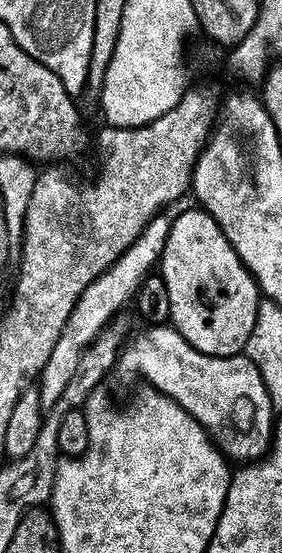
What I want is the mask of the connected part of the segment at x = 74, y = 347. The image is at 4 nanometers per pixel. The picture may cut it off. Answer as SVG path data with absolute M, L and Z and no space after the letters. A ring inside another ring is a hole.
M167 215L154 217L147 224L147 230L135 240L135 245L122 259L109 270L101 279L94 282L81 297L57 347L53 347L53 355L37 382L41 407L44 411L53 411L61 403L65 395L65 387L73 383L73 375L83 358L83 352L99 338L99 332L111 324L116 317L124 312L123 308L140 290L141 282L152 272L151 269L160 264L163 252L169 239L172 218ZM151 269L151 270L150 270Z

